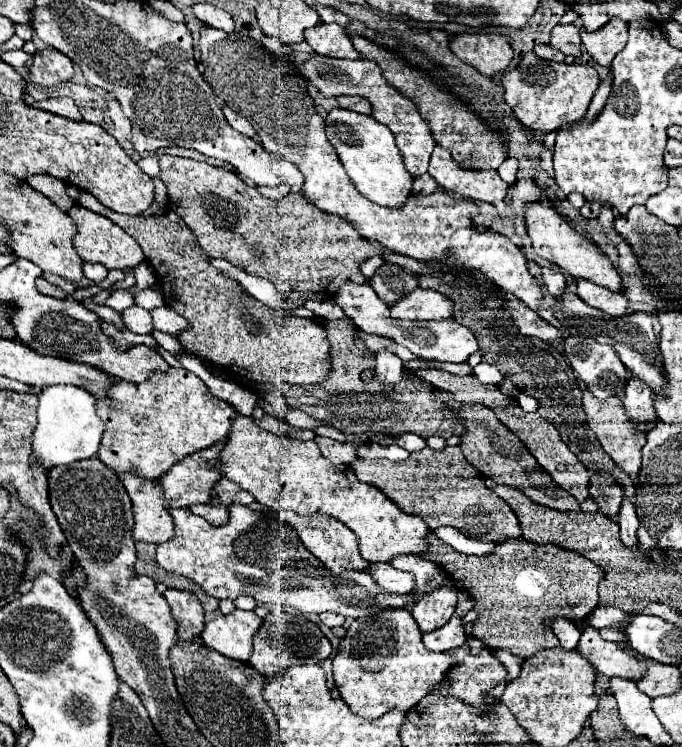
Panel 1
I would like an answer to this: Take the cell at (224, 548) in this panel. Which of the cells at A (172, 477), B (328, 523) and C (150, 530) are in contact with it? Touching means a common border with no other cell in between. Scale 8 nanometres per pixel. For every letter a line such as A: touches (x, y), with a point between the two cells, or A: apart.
A: touches (178, 508)
B: touches (307, 549)
C: touches (173, 529)

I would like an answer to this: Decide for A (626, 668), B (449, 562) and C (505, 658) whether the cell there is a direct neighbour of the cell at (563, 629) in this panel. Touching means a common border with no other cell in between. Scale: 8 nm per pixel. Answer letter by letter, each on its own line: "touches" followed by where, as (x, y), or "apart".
A: touches (578, 640)
B: touches (552, 628)
C: apart

